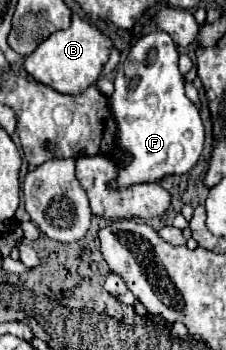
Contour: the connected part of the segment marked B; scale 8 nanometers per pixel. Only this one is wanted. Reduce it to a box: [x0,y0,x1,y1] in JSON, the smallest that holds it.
[24,16,112,94]

